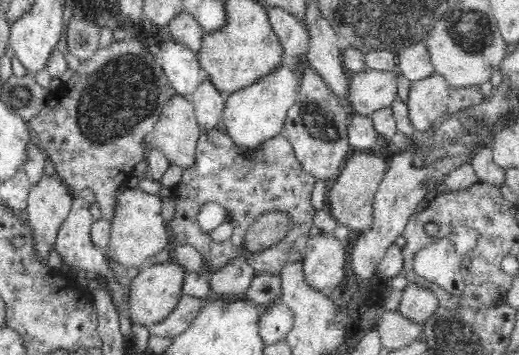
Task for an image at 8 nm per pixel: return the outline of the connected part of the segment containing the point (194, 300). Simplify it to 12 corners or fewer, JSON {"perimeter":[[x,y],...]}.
{"perimeter":[[182,295],[164,320],[145,326],[173,337],[190,326],[206,299]]}

